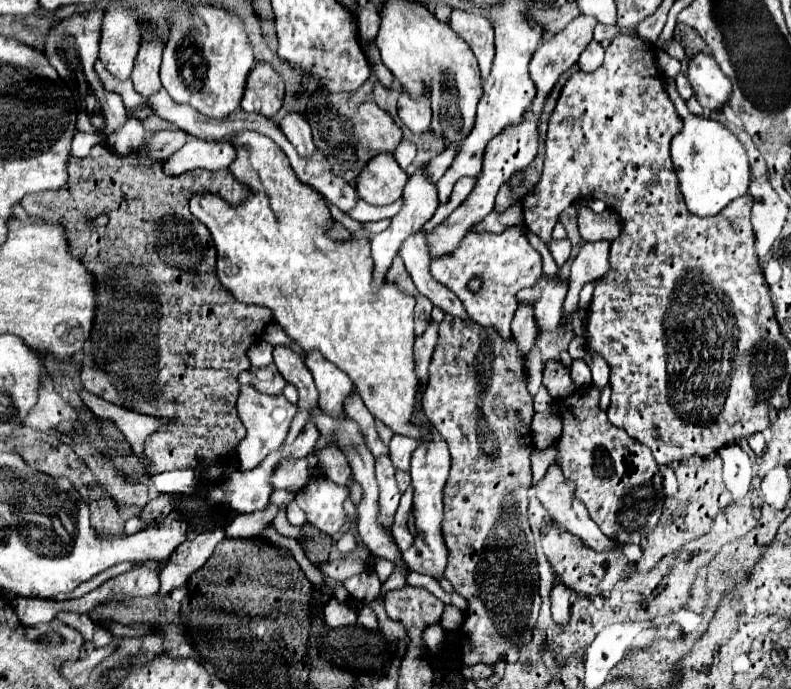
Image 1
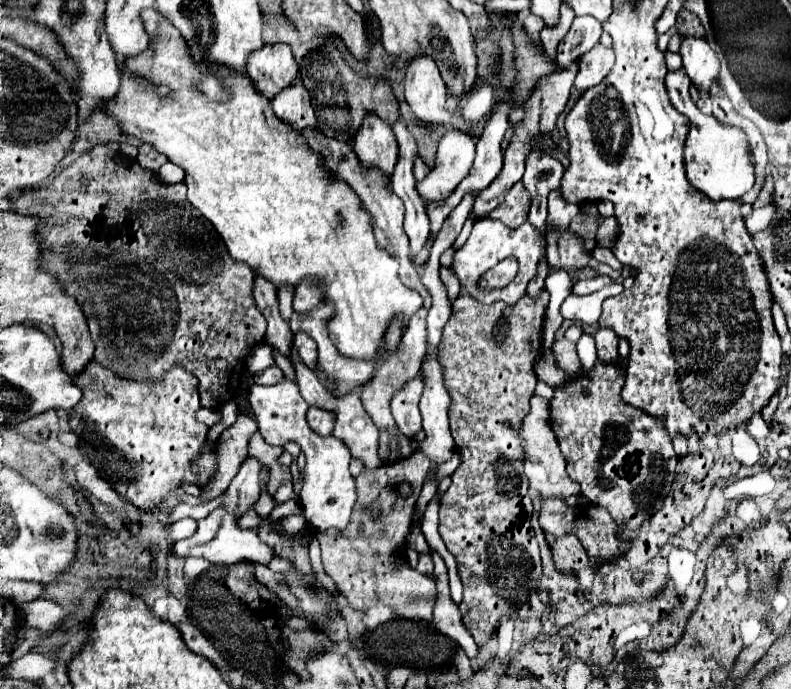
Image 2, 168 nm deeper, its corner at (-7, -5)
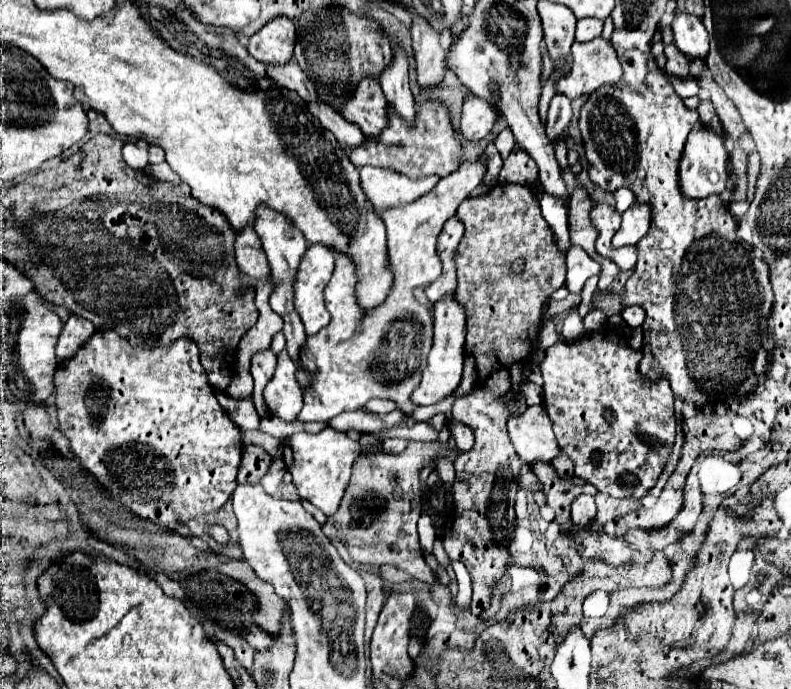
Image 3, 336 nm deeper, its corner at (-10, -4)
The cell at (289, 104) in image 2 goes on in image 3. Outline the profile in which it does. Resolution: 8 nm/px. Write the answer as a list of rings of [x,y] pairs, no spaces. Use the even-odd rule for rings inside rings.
[[[293,60],[285,66],[267,66],[267,74],[271,76],[271,80],[291,92],[297,92],[299,98],[303,98],[303,102],[311,104],[317,102],[317,92],[315,86],[311,84],[311,80],[301,72],[299,64]]]

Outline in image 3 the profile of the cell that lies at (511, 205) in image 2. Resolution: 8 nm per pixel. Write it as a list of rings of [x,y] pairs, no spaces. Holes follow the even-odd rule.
[[[497,184],[493,186],[485,196],[481,198],[475,198],[475,200],[465,200],[459,210],[457,210],[457,216],[461,218],[461,222],[465,224],[465,236],[461,238],[457,250],[455,250],[455,264],[457,264],[457,278],[459,278],[459,286],[457,286],[457,302],[461,306],[465,306],[465,316],[467,316],[467,342],[465,342],[465,352],[469,356],[475,358],[475,372],[477,372],[477,382],[473,386],[473,390],[465,396],[459,396],[455,402],[453,402],[453,420],[471,428],[473,430],[473,436],[475,436],[475,446],[465,452],[465,454],[459,454],[455,458],[455,484],[453,484],[453,508],[451,512],[447,514],[447,520],[445,520],[445,526],[443,526],[443,548],[447,552],[447,556],[451,560],[459,560],[467,566],[469,574],[471,574],[471,580],[473,580],[473,602],[471,602],[471,614],[473,616],[481,616],[489,606],[491,606],[491,594],[493,594],[493,586],[499,582],[499,578],[503,578],[505,570],[507,570],[507,564],[509,564],[509,546],[511,546],[511,534],[513,534],[513,526],[515,526],[515,494],[519,492],[519,470],[521,470],[521,460],[519,456],[515,454],[515,448],[509,440],[509,434],[507,434],[507,418],[513,416],[511,410],[509,410],[509,402],[517,402],[519,404],[519,412],[523,412],[527,408],[525,404],[525,396],[523,396],[523,382],[527,380],[525,378],[525,368],[529,364],[529,358],[537,346],[537,336],[539,336],[539,330],[541,330],[541,322],[543,322],[543,306],[547,304],[549,296],[561,288],[565,284],[565,256],[557,250],[555,242],[553,242],[553,232],[549,228],[549,224],[543,220],[541,216],[541,210],[539,210],[539,196],[537,192],[531,188],[531,186],[521,186],[521,184]],[[517,258],[523,258],[525,260],[525,270],[521,274],[513,274],[509,270],[511,262],[517,260]]]

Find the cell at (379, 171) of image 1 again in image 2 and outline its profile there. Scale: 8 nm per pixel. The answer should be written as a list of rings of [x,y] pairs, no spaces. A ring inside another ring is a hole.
[[[368,113],[360,129],[356,131],[352,145],[356,147],[356,153],[360,155],[360,161],[366,163],[366,167],[380,167],[388,171],[388,175],[392,173],[392,167],[396,165],[398,147],[388,121]]]

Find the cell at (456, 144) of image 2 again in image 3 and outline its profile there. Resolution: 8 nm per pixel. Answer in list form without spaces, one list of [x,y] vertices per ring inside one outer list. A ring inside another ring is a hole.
[[[477,96],[467,98],[463,104],[463,112],[461,112],[459,136],[469,142],[483,140],[491,132],[497,116],[499,116],[499,112],[493,102],[481,100]]]

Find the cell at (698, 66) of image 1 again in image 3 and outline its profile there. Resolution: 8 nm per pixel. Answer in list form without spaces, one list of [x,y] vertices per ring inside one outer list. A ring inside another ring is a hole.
[[[679,12],[673,20],[675,46],[691,60],[705,60],[709,54],[709,36],[701,18]]]

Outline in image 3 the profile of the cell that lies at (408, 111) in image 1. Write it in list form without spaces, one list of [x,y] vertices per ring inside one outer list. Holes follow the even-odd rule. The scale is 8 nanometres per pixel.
[[[415,14],[411,38],[419,88],[425,90],[441,86],[447,72],[447,56],[439,44],[439,34],[421,16]]]

